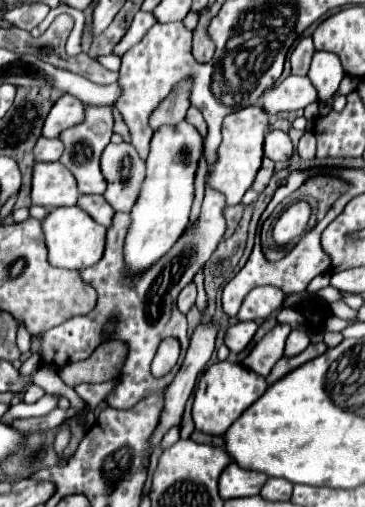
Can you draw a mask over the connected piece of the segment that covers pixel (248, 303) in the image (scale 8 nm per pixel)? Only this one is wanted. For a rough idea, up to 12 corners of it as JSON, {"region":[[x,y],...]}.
{"region":[[273,286],[253,288],[237,320],[265,320],[283,306]]}

